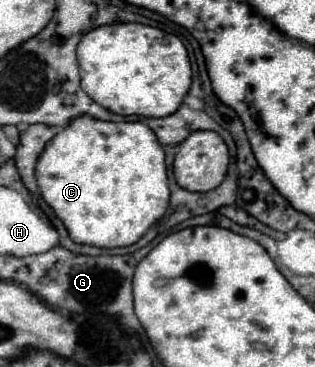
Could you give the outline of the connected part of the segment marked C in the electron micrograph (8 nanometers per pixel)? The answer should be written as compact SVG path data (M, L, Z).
M92 116L74 118L46 144L36 164L36 182L42 198L68 228L70 238L98 248L120 248L138 242L166 212L170 198L164 150L154 132L142 122L104 122Z

